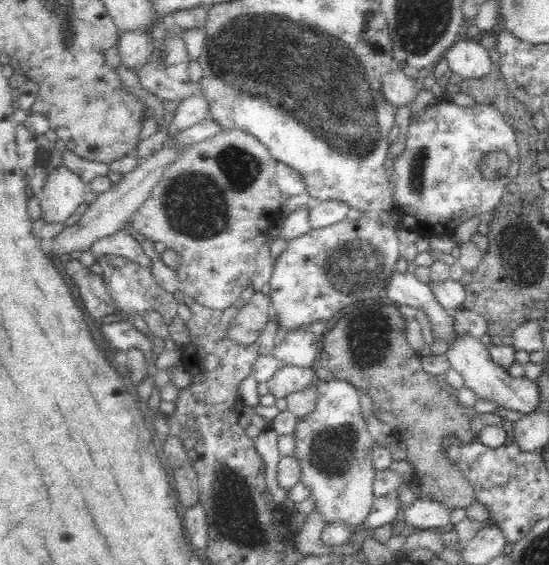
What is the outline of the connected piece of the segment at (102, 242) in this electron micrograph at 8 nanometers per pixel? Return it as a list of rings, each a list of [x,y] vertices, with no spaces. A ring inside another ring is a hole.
[[[126,228],[111,236],[96,240],[87,250],[91,251],[95,260],[104,256],[120,256],[147,268],[152,265],[152,260],[145,254],[142,245]]]

